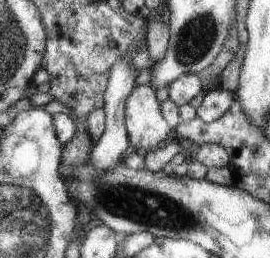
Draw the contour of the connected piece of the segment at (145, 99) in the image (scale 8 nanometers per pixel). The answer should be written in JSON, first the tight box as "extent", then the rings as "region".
{"extent":[124,85,169,155],"region":[[[149,85],[131,89],[124,102],[124,113],[128,143],[135,152],[142,155],[142,152],[147,152],[167,138],[169,126],[162,112],[159,112],[155,91]]]}

